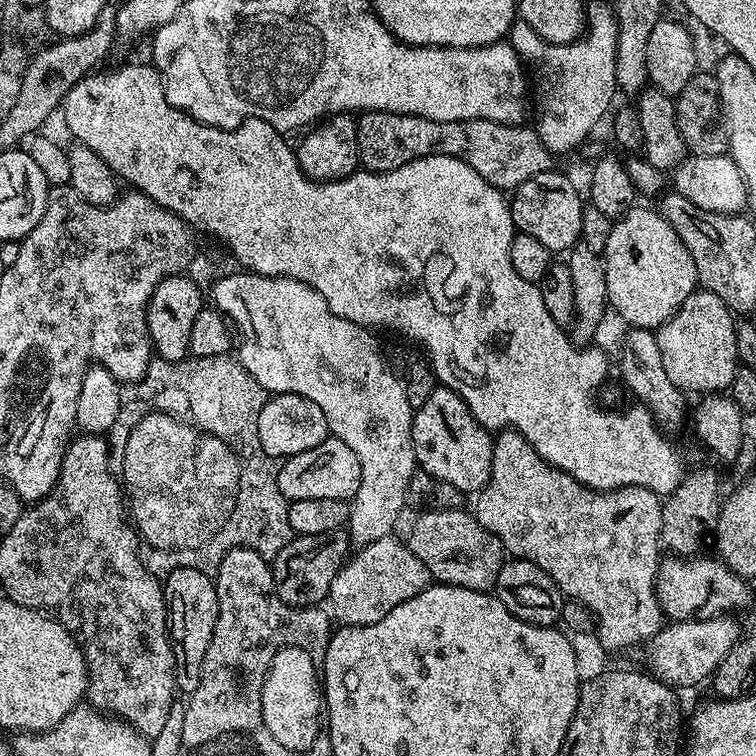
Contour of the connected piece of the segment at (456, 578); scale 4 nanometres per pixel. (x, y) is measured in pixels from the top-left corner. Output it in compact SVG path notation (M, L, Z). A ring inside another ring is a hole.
M455 508L420 512L417 517L412 524L412 533L406 536L406 543L415 556L422 558L422 566L426 566L433 581L479 592L495 589L498 574L506 563L506 553L502 542L483 528L471 511Z

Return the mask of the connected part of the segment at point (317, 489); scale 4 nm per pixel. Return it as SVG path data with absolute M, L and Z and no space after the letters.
M336 436L318 442L314 450L302 450L302 454L287 457L278 470L278 490L282 490L284 499L291 502L302 498L338 498L351 501L355 496L360 479L362 466L358 462L358 454L346 446Z

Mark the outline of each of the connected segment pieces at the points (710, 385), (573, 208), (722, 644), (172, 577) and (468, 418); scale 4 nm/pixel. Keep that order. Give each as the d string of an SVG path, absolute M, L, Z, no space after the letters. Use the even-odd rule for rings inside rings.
M697 290L682 302L682 306L665 324L655 329L662 367L670 382L685 393L720 394L731 389L738 367L734 330L737 317L718 294Z
M549 170L530 178L521 188L515 189L510 203L512 220L519 231L538 238L538 242L542 242L542 246L553 254L564 254L581 243L582 214L586 204L581 189L579 192L562 173L556 171Z
M725 614L716 616L713 620L678 620L665 623L661 627L660 633L653 636L646 645L646 651L648 651L647 671L657 680L662 680L680 690L692 688L695 684L702 683L704 679L705 683L716 671L719 664L723 662L723 659L730 654L732 648L741 640L742 631L732 619L731 615Z
M178 568L163 577L162 587L168 606L170 621L170 639L172 653L176 663L176 686L181 693L190 694L198 690L202 678L202 662L206 658L206 650L210 646L210 638L214 638L214 626L218 622L218 594L215 579L209 573L193 568Z
M438 386L421 408L412 414L412 445L419 471L434 474L465 494L479 493L490 478L493 433L470 414L466 402L454 390Z

